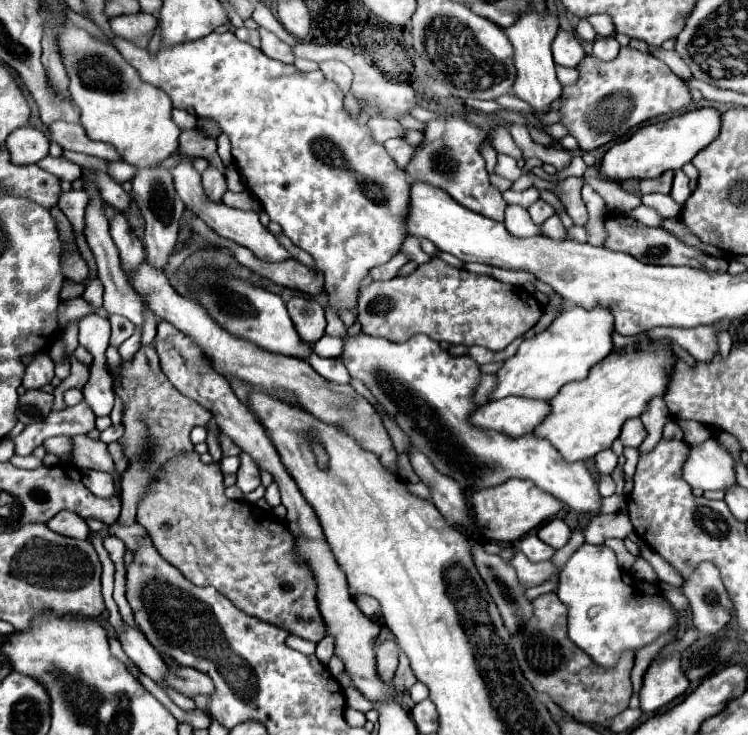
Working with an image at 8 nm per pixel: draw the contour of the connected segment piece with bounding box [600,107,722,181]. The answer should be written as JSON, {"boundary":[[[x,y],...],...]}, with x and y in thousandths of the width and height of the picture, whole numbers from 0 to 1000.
{"boundary":[[[936,146],[874,170],[861,170],[842,189],[829,192],[810,205],[802,222],[802,235],[821,246],[832,246],[842,241],[874,244],[893,230],[898,233],[912,230],[912,224],[922,222],[930,214],[930,208],[936,208],[957,189],[963,173],[965,173],[965,156],[955,146]]]}

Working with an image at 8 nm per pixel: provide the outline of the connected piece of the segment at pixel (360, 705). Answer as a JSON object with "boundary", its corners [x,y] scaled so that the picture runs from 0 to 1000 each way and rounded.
{"boundary":[[[468,932],[463,937],[463,956],[465,956],[465,962],[471,962],[476,967],[484,967],[484,970],[489,970],[489,967],[495,967],[500,962],[500,956],[492,954],[473,932]]]}

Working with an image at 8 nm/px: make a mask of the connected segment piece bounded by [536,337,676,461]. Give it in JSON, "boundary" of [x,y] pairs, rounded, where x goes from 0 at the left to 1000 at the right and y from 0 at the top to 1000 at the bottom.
{"boundary":[[[869,459],[816,480],[807,491],[791,499],[789,513],[754,524],[754,529],[735,546],[738,565],[717,581],[717,592],[733,597],[757,627],[781,627],[816,611],[840,570],[856,567],[866,556],[869,543],[888,540],[901,497],[904,486],[898,475],[893,469],[874,472]]]}

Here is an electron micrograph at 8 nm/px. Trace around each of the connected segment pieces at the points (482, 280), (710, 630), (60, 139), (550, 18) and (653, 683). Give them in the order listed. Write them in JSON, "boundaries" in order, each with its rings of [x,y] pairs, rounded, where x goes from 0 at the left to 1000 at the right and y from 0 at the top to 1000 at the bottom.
{"boundaries":[[[[578,350],[575,358],[561,361],[553,371],[540,377],[527,377],[521,382],[497,382],[495,388],[481,393],[479,407],[479,439],[484,442],[484,453],[497,459],[513,459],[527,467],[540,467],[548,459],[567,453],[580,464],[596,464],[604,469],[642,469],[658,478],[676,475],[690,459],[698,459],[709,450],[725,429],[725,415],[706,399],[701,390],[676,388],[652,374],[626,371],[623,366],[610,366],[596,361],[591,352]]],[[[952,766],[936,769],[925,780],[925,785],[920,790],[914,790],[912,804],[920,812],[922,826],[925,826],[925,848],[939,864],[955,864],[971,853],[971,848],[976,845],[976,834],[979,834],[979,818],[973,818],[973,807],[963,790],[963,780]]],[[[75,165],[64,176],[67,176],[67,192],[75,192],[83,203],[126,211],[126,214],[134,214],[134,216],[142,216],[142,219],[160,219],[163,216],[150,197],[123,192],[115,184],[115,178],[112,178],[112,173],[107,167],[99,170],[99,167]]],[[[709,10],[687,34],[676,37],[674,45],[687,64],[687,91],[690,91],[687,129],[709,140],[717,148],[717,154],[730,154],[735,140],[751,129],[751,116],[743,107],[738,69],[735,69],[735,59],[746,45],[746,23],[733,12],[719,18]]],[[[896,891],[885,899],[874,897],[861,918],[856,965],[861,970],[877,970],[882,962],[893,959],[904,948],[914,946],[920,937],[920,924],[909,916],[909,891]]]]}

